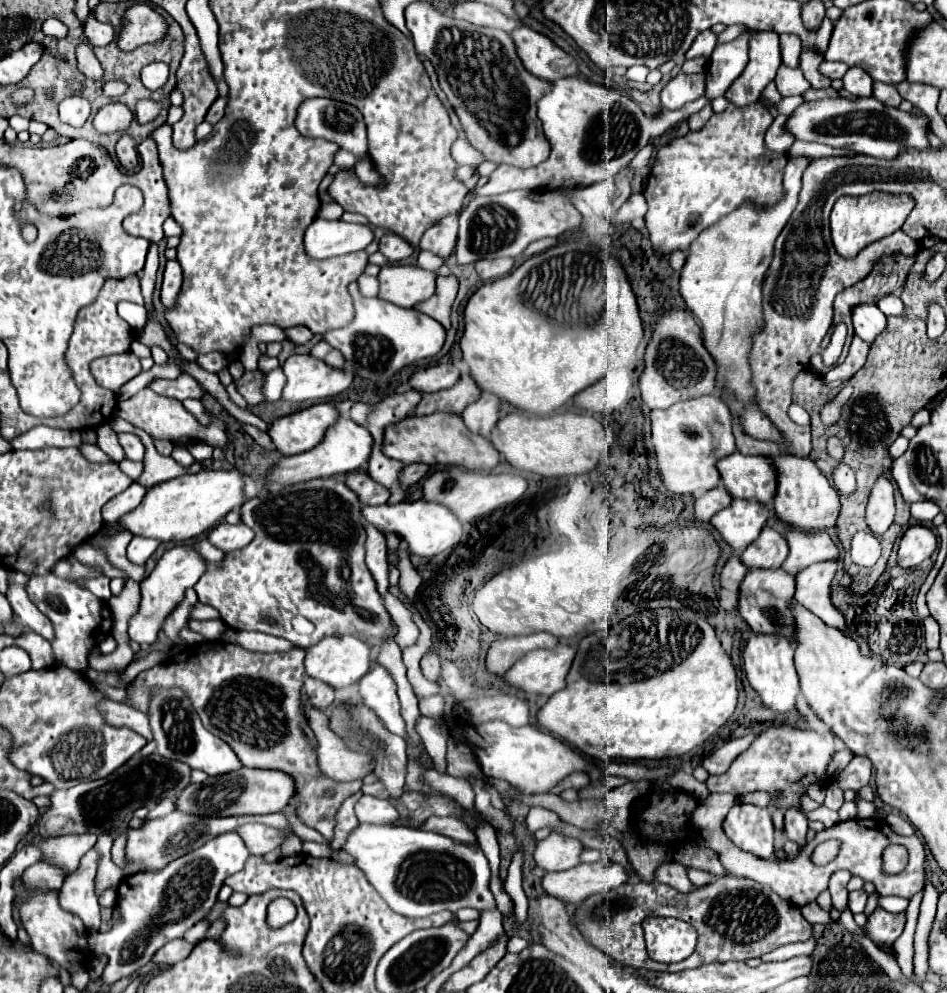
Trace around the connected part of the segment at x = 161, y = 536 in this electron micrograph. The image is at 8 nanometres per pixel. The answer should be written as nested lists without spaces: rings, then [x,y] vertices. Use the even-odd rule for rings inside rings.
[[[201,470],[197,474],[177,476],[147,488],[141,504],[121,516],[117,524],[135,536],[161,542],[187,542],[219,524],[223,516],[243,504],[243,482],[239,470]]]

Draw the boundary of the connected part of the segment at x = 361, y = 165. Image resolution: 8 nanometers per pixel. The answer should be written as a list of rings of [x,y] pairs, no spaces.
[[[357,162],[355,164],[355,172],[357,172],[357,178],[361,180],[361,184],[369,184],[369,186],[375,186],[375,188],[381,188],[381,176],[377,174],[377,170],[367,164],[367,162]]]

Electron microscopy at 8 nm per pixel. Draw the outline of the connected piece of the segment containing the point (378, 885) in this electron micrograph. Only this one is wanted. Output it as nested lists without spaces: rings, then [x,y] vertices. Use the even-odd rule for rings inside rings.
[[[359,824],[347,836],[343,850],[355,858],[355,864],[379,896],[407,918],[423,918],[441,910],[475,908],[483,912],[495,908],[495,898],[489,890],[489,862],[477,844],[455,842],[453,838],[417,828]]]

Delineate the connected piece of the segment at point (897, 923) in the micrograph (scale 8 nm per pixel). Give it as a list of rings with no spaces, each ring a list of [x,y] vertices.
[[[877,908],[869,916],[869,922],[865,926],[871,940],[885,942],[889,946],[893,946],[893,942],[901,936],[903,928],[905,928],[905,914],[903,912],[891,914],[891,912],[885,912],[883,908]]]

